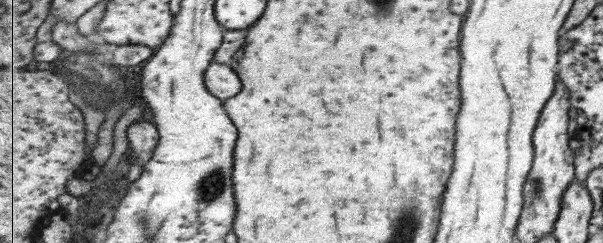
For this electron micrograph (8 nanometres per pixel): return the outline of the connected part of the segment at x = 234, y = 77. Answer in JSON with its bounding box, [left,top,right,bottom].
[205,61,242,111]

